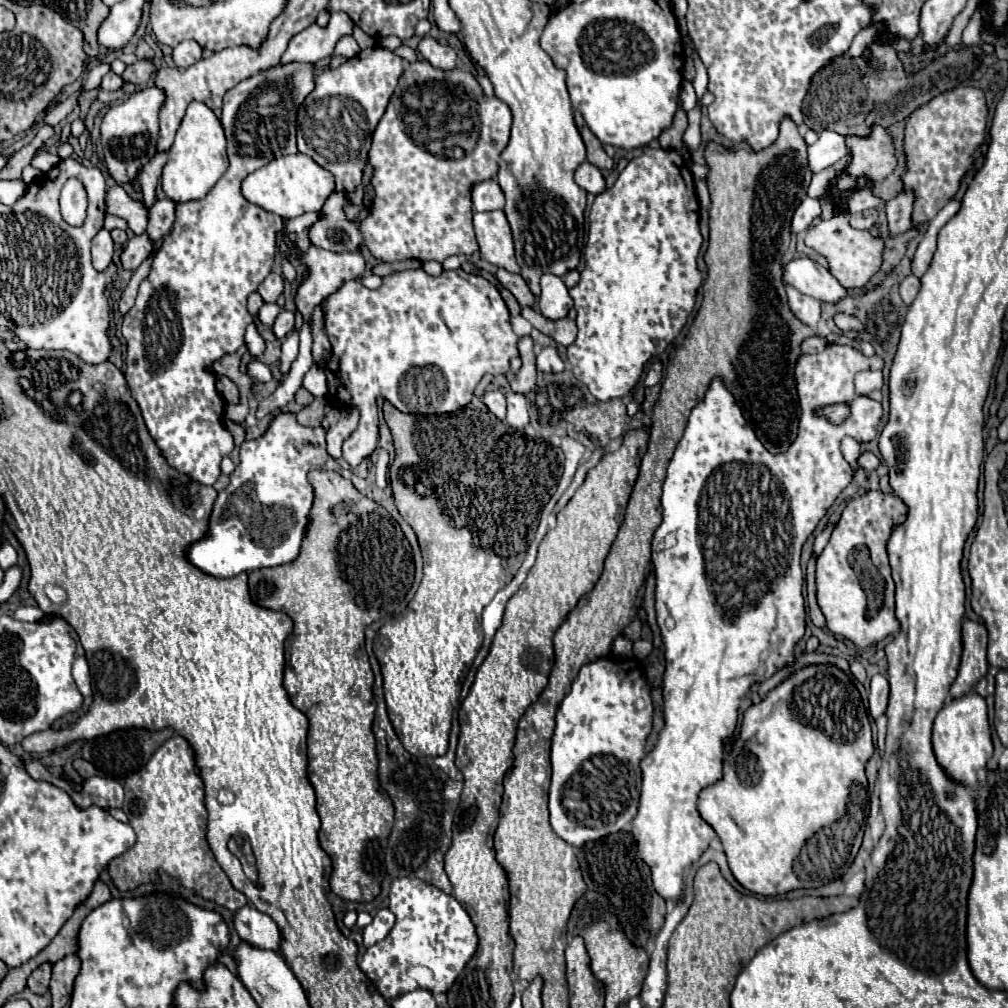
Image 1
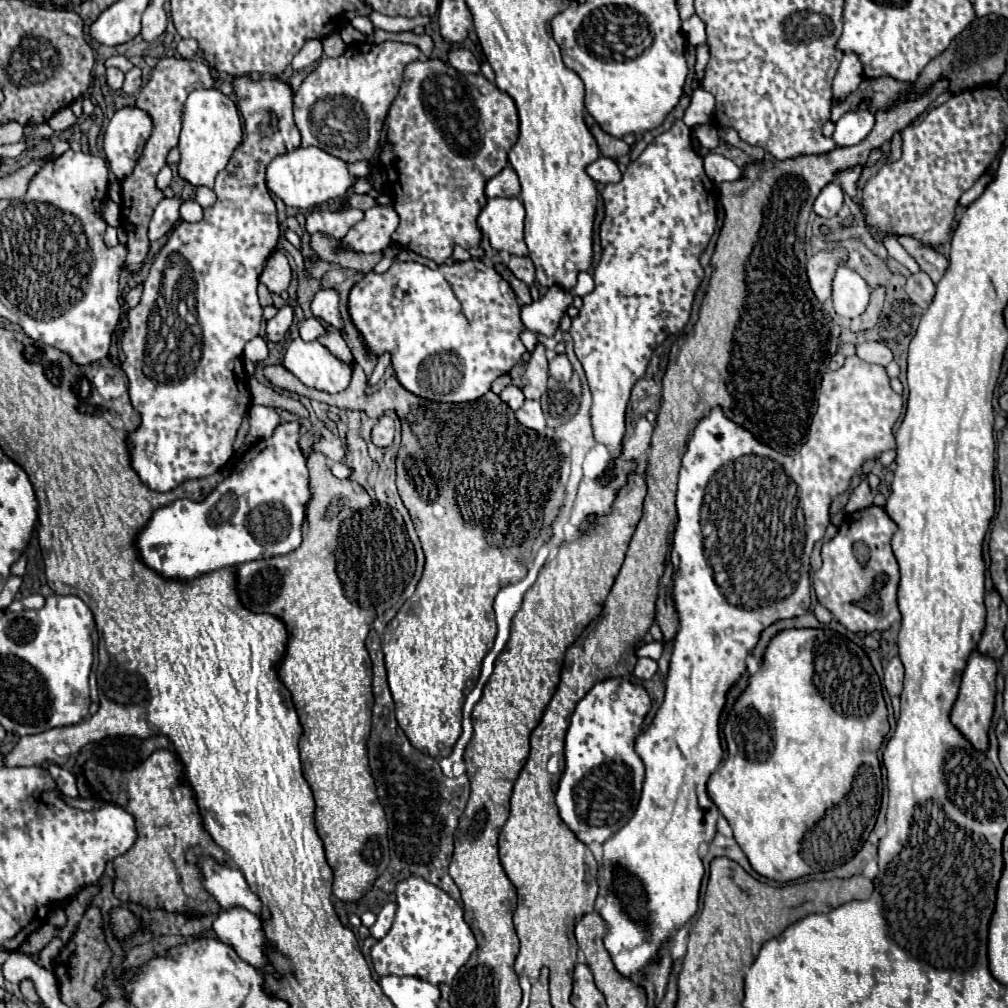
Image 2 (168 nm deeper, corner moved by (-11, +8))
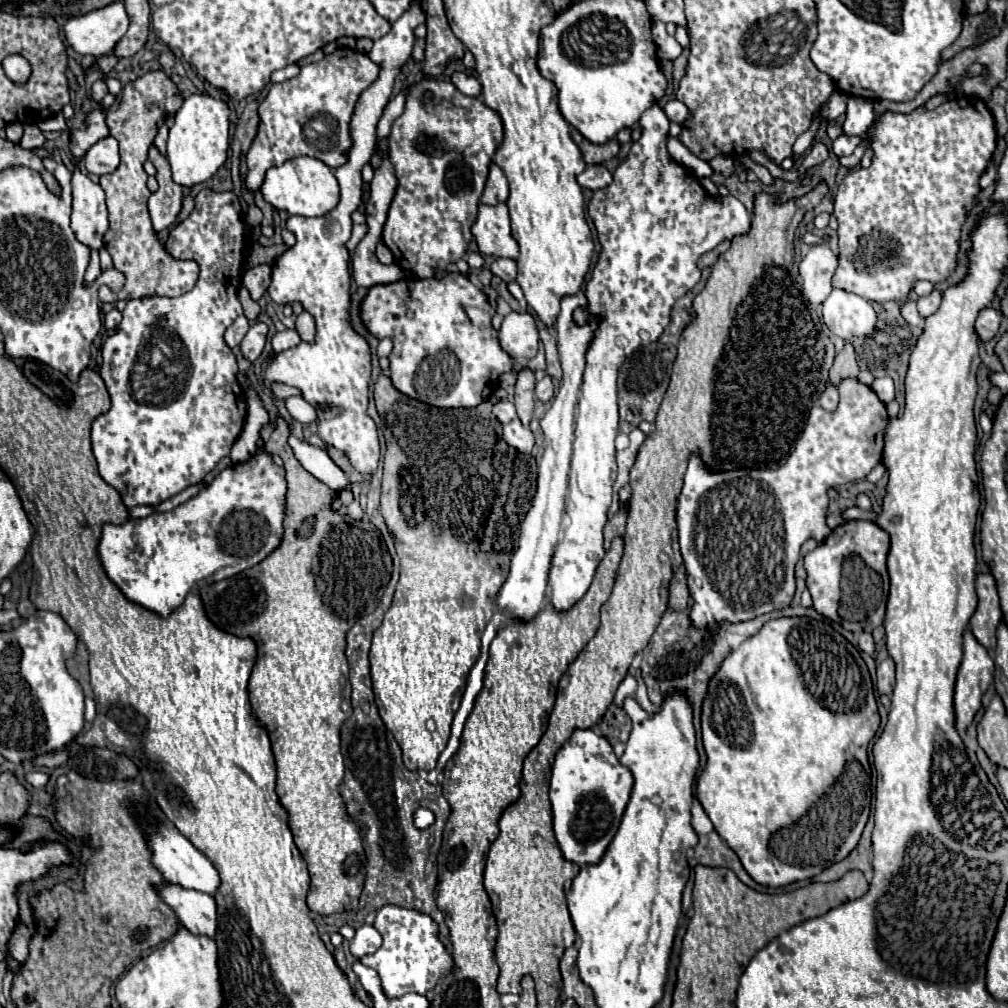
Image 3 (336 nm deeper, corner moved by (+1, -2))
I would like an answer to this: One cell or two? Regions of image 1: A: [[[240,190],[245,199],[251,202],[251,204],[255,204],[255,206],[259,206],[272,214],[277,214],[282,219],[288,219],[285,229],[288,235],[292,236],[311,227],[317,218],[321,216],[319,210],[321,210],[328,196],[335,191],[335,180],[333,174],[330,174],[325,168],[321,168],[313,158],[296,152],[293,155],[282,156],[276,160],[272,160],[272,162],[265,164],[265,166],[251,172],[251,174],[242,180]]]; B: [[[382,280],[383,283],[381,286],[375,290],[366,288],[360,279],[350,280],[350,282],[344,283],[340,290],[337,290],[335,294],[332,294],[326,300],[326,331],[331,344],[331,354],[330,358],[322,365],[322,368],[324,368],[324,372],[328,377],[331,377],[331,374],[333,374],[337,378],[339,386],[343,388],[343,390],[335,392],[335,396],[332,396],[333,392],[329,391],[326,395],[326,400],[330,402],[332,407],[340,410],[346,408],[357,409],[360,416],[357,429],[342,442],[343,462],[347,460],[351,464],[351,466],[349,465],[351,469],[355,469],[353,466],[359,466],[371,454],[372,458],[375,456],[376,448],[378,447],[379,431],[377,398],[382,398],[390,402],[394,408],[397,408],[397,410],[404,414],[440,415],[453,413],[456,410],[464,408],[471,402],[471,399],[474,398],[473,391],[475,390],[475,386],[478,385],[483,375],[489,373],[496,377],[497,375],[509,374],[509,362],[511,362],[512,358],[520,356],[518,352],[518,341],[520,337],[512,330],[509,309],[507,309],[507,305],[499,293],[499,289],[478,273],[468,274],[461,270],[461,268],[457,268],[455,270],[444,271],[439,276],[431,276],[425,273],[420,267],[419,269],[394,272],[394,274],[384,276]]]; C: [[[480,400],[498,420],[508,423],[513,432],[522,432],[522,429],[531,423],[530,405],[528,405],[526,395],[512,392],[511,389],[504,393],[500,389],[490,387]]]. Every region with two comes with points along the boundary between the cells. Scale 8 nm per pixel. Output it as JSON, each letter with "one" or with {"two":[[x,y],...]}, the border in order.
{"A":{"two":[[318,212],[307,211],[288,219]]},"B":"one","C":{"two":[[504,393],[505,408],[506,422]]}}

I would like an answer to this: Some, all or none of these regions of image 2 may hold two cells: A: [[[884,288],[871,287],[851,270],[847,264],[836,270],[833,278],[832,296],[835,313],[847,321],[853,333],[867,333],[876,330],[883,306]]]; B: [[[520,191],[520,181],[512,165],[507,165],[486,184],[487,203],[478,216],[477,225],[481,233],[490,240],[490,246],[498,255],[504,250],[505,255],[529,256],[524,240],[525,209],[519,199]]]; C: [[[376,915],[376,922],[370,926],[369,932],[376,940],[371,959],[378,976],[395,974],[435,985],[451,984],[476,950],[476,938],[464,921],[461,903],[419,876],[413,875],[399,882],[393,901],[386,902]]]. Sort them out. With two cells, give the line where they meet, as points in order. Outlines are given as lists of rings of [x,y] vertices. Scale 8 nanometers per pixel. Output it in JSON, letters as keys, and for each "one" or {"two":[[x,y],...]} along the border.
{"A":{"two":[[871,289],[864,311],[849,320]]},"B":{"two":[[518,197],[496,196],[487,199]]},"C":{"two":[[393,900],[395,911],[391,927],[383,937],[376,941]]}}

